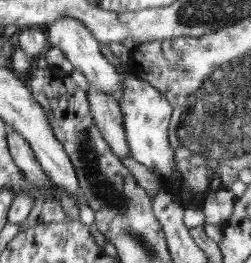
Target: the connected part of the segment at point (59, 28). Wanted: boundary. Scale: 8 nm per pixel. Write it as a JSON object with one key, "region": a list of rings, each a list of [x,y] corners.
{"region":[[[60,17],[50,23],[47,28],[49,46],[59,47],[74,69],[80,71],[88,79],[90,86],[103,91],[105,95],[110,93],[117,100],[123,96],[124,76],[118,74],[114,63],[103,55],[99,42],[96,41],[84,22],[74,17]]]}

